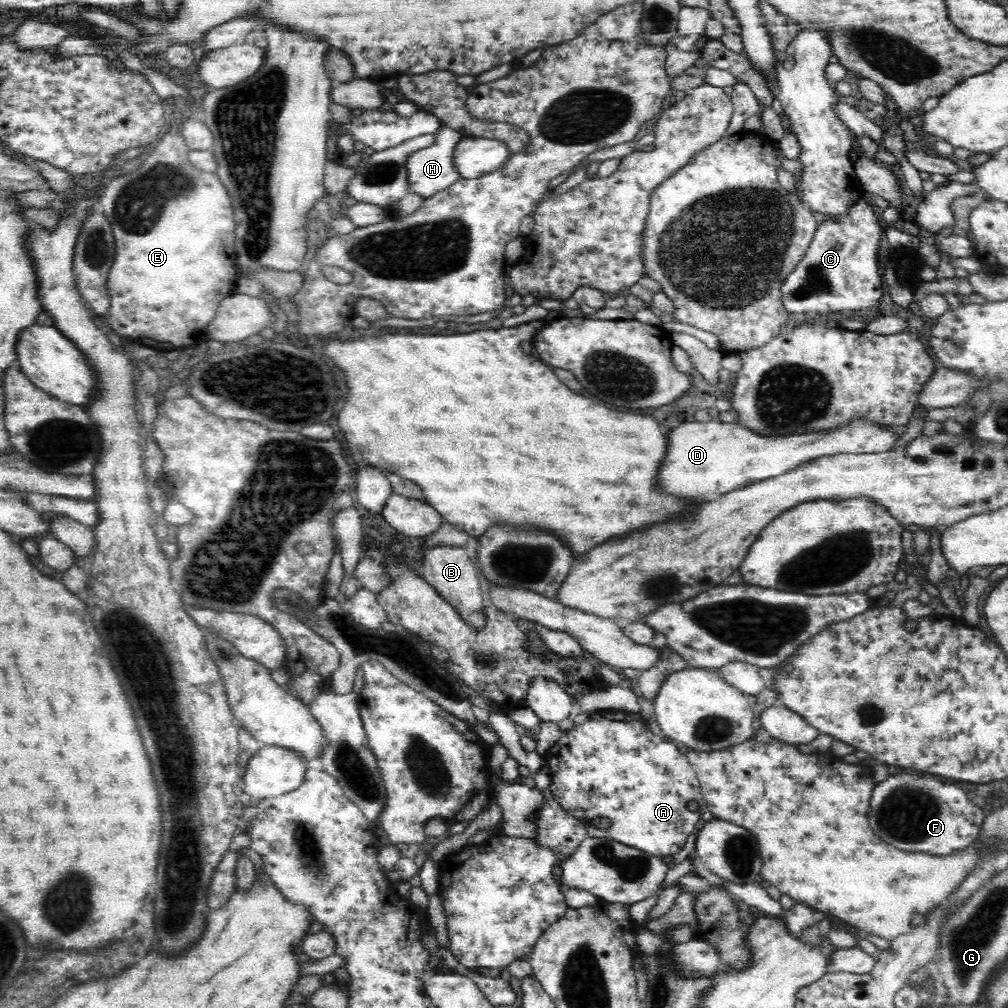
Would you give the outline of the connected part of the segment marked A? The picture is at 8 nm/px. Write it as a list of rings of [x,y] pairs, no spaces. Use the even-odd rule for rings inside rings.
[[[612,710],[594,718],[588,717],[577,727],[564,732],[560,740],[541,756],[550,767],[549,789],[553,798],[568,814],[584,821],[590,837],[610,838],[658,857],[674,855],[682,850],[690,833],[695,831],[696,822],[707,810],[696,771],[689,764],[687,755],[680,753],[674,741],[652,733],[640,713]],[[689,800],[697,802],[699,809],[689,810]],[[598,816],[608,818],[610,826],[597,828],[591,825],[591,820]]]

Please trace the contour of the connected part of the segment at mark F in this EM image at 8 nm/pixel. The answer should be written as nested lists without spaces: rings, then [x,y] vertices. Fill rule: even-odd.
[[[895,774],[876,784],[870,796],[870,827],[886,844],[907,854],[946,856],[968,848],[978,838],[984,811],[956,786],[916,774]]]

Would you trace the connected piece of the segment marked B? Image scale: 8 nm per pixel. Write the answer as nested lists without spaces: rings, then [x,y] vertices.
[[[434,546],[424,554],[422,561],[416,562],[418,562],[417,568],[420,575],[446,599],[446,602],[456,608],[461,618],[479,630],[486,626],[486,607],[482,603],[480,594],[480,578],[478,578],[478,572],[463,547]]]

